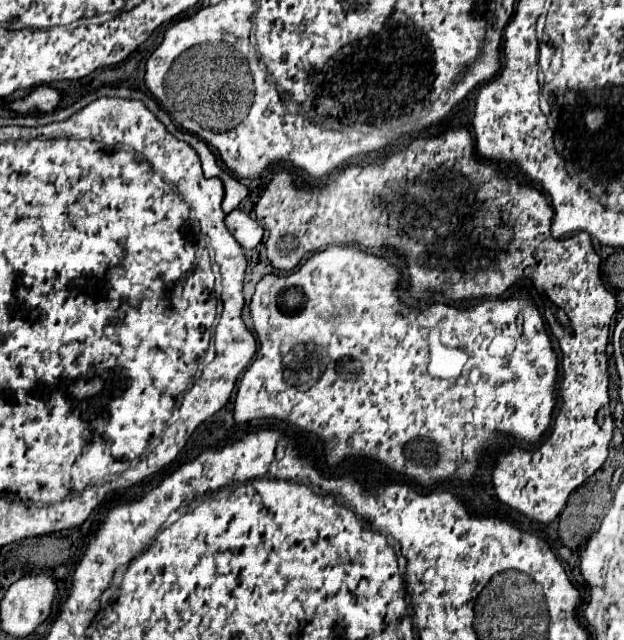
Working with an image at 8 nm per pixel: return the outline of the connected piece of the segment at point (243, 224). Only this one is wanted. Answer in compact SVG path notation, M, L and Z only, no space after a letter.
M234 210L226 216L226 226L244 250L254 248L262 240L262 234L264 234L262 226L240 210Z

